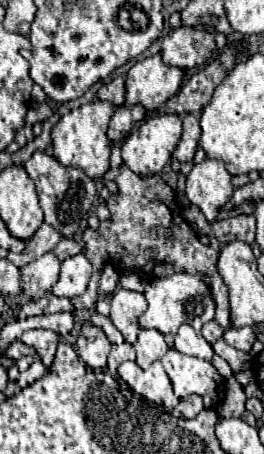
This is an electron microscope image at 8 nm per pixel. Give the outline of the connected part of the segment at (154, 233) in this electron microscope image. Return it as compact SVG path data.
M125 164L111 168L107 172L109 180L115 180L119 186L119 196L111 196L107 200L107 208L111 212L109 222L101 222L99 230L87 228L83 234L83 254L93 264L93 276L85 294L74 297L71 302L75 309L93 310L98 299L99 276L105 264L113 264L115 268L127 270L137 268L149 278L163 278L171 272L189 272L189 274L205 274L211 282L211 292L215 294L217 314L215 322L227 330L231 326L231 310L229 310L229 292L223 278L217 274L217 256L219 252L213 246L205 246L199 242L193 228L179 214L179 206L175 204L175 190L169 188L159 174L155 176L137 176Z

